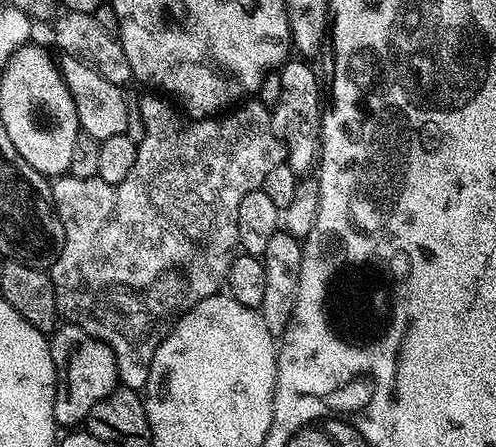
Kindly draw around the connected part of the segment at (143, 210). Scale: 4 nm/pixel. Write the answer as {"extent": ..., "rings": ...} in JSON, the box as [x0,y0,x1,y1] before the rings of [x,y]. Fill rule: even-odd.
{"extent":[47,100,285,392],"rings":[[[249,100],[238,105],[228,116],[210,116],[200,120],[190,120],[180,113],[177,114],[172,114],[165,106],[145,114],[145,135],[143,140],[137,143],[135,168],[131,168],[131,172],[127,172],[127,180],[112,186],[98,177],[62,176],[56,179],[51,186],[53,207],[56,208],[59,220],[63,224],[63,236],[65,237],[59,256],[47,270],[54,282],[54,291],[57,294],[57,313],[66,323],[81,326],[83,332],[108,344],[113,349],[115,356],[118,383],[126,390],[138,392],[144,391],[149,379],[153,354],[159,348],[161,341],[168,336],[173,330],[173,326],[181,319],[181,315],[191,309],[196,302],[218,293],[226,285],[229,269],[239,250],[237,245],[239,204],[243,201],[243,196],[247,196],[247,192],[261,189],[263,179],[266,178],[267,172],[271,172],[271,168],[275,168],[280,162],[285,161],[285,146],[273,131],[273,116],[270,107],[264,106],[259,100]]]}

